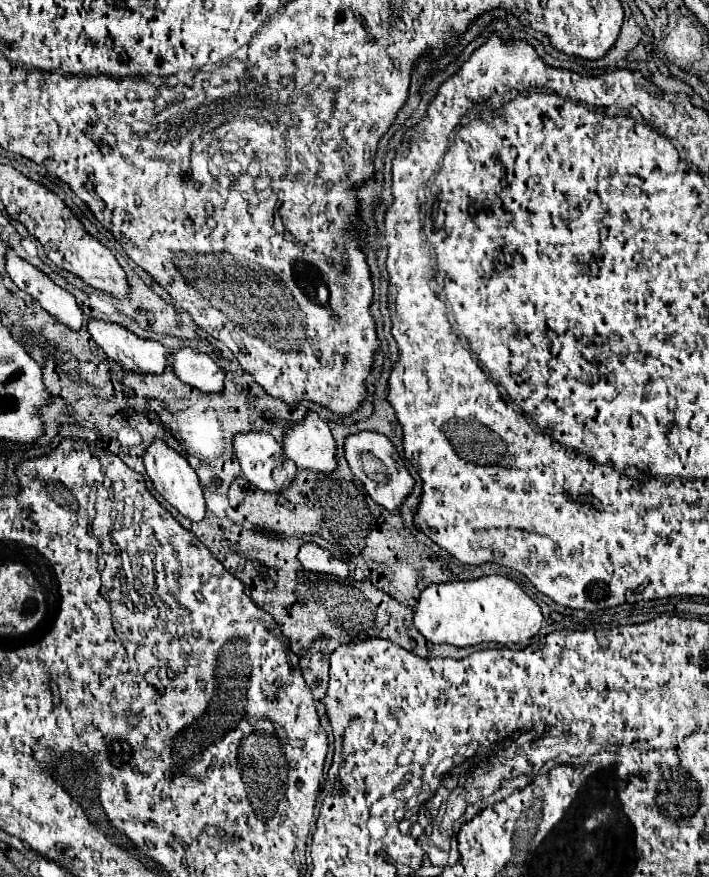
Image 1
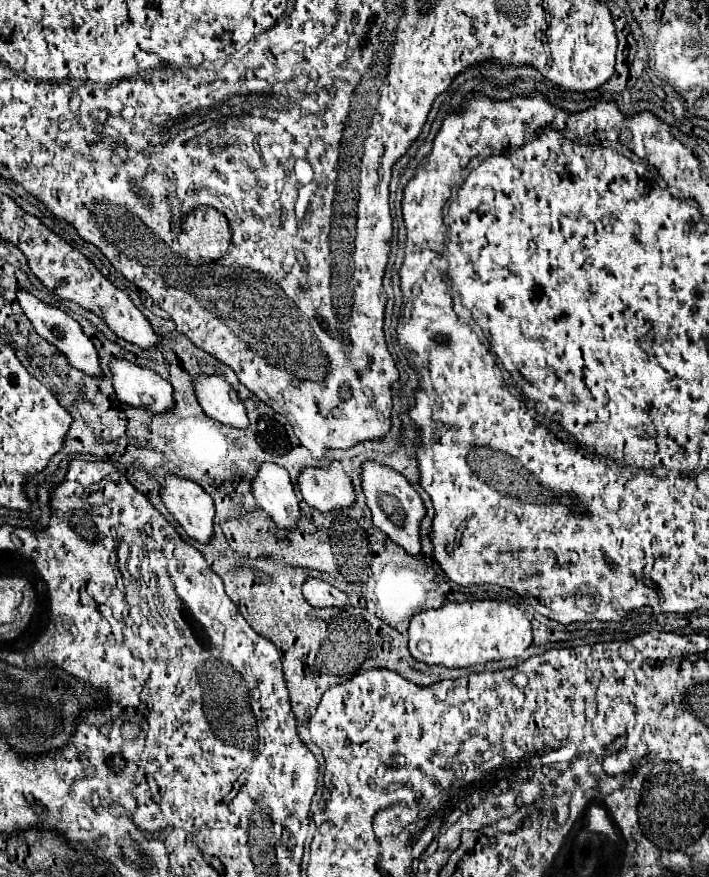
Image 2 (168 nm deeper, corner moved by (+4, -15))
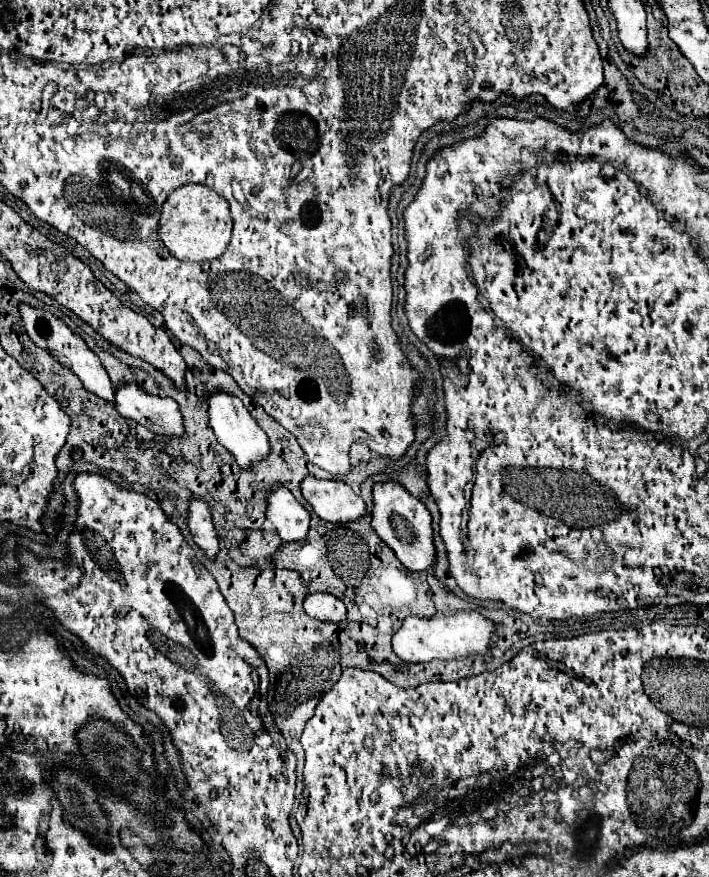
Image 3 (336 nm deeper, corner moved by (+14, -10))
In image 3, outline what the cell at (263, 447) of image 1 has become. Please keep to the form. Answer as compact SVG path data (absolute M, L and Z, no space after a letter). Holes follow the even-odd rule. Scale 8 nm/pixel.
M272 487L268 491L266 521L284 541L300 541L306 537L310 527L308 511L294 499L286 487Z

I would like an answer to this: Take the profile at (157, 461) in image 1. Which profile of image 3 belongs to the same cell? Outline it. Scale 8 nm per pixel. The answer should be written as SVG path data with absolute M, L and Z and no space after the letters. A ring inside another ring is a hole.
M192 497L188 505L188 529L194 543L208 555L214 557L218 551L218 535L212 523L208 505L202 499Z

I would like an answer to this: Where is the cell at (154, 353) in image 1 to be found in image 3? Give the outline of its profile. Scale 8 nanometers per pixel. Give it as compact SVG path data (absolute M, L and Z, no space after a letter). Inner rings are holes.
M122 383L114 389L114 393L114 407L122 417L132 419L138 425L160 435L184 433L180 409L172 399L150 395L136 383Z

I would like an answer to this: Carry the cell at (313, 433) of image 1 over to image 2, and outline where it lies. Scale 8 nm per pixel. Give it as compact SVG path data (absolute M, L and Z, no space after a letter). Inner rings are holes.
M338 460L326 468L306 468L298 476L298 488L306 504L320 512L352 508L356 502L352 482Z

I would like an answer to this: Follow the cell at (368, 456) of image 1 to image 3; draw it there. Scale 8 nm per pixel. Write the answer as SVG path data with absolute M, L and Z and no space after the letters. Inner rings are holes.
M386 481L376 483L372 491L374 509L372 509L372 529L378 537L396 553L400 563L410 571L430 569L434 563L434 545L432 545L432 517L424 503L412 497L400 483Z

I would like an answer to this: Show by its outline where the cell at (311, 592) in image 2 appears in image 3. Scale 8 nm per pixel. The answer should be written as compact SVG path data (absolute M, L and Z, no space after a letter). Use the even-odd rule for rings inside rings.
M324 591L308 593L304 599L304 611L320 621L342 621L346 617L344 601Z

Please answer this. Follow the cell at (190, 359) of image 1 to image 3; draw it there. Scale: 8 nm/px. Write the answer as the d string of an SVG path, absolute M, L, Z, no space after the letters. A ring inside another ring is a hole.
M214 391L208 397L208 417L210 417L210 427L216 433L218 441L236 457L236 463L244 469L250 469L256 461L262 461L268 451L268 437L266 433L258 427L258 423L252 419L252 415L246 411L246 407L242 405L242 401L238 397L234 397L232 393L226 391Z

